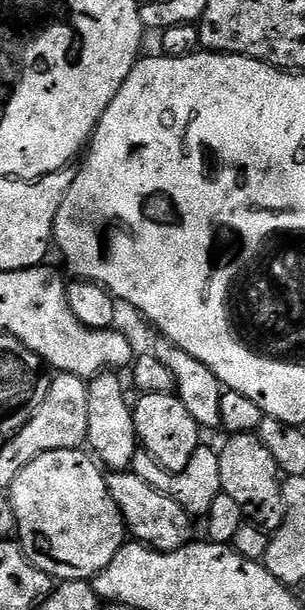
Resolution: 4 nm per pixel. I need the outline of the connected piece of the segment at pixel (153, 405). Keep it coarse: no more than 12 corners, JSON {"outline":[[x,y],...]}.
{"outline":[[141,394],[132,407],[139,446],[175,473],[202,446],[179,394]]}

